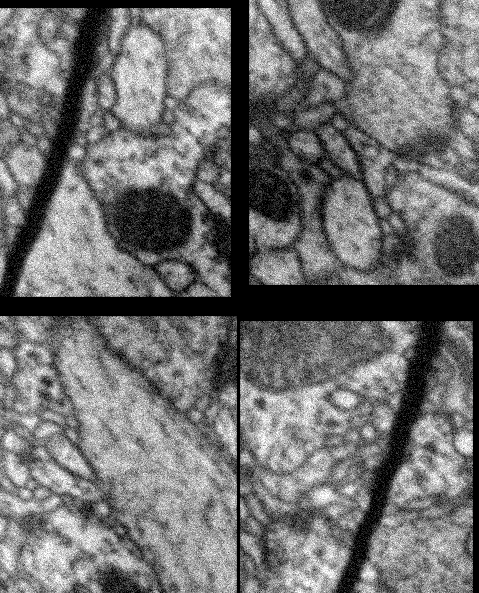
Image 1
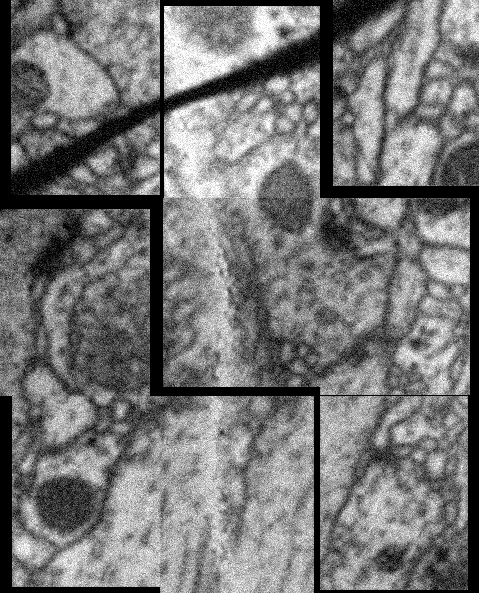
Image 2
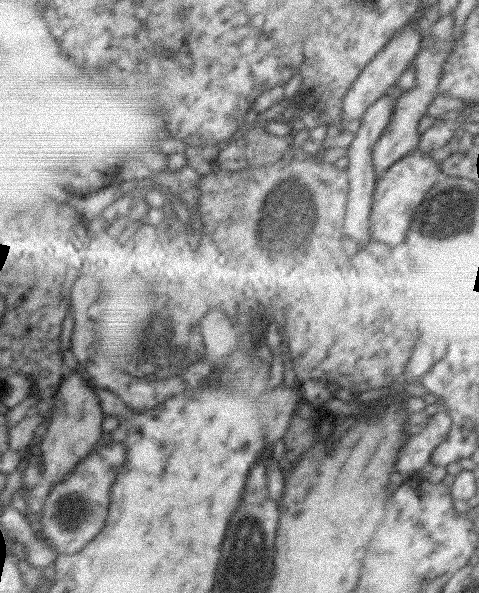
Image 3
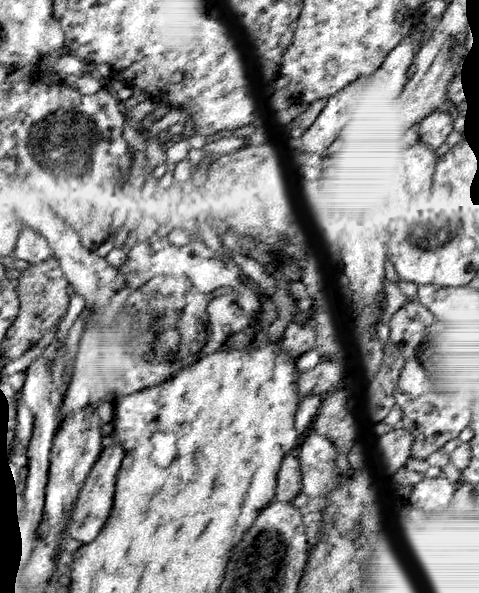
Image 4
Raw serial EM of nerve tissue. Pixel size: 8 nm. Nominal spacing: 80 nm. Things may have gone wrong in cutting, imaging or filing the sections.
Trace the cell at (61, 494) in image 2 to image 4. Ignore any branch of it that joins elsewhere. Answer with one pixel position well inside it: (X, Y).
(96, 502)

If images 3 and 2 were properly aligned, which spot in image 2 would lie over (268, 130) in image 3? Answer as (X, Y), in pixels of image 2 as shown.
(267, 100)

